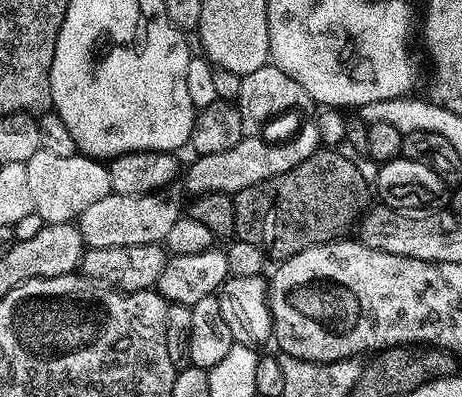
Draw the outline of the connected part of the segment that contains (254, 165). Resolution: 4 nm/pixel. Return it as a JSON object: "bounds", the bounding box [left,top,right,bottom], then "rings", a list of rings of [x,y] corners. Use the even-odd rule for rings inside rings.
{"bounds":[185,123,322,197],"rings":[[[306,123],[299,129],[298,135],[291,137],[287,143],[265,143],[262,137],[243,137],[232,149],[224,149],[224,153],[208,153],[199,155],[190,168],[185,168],[186,187],[191,196],[201,197],[219,191],[228,196],[235,196],[239,191],[248,189],[248,185],[256,185],[260,181],[268,181],[268,177],[280,177],[280,173],[288,173],[288,169],[296,169],[300,161],[308,161],[312,153],[320,149],[322,135],[314,123]]]}

